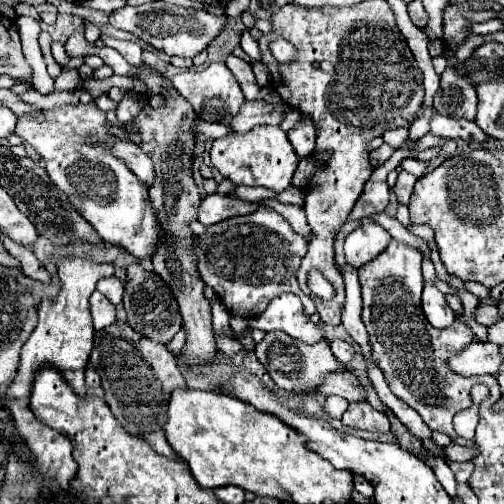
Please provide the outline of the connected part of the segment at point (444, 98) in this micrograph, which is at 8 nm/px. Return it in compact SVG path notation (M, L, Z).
M452 67L442 73L440 89L434 97L434 109L446 117L458 117L474 121L476 117L476 89L466 83L464 77L458 77Z

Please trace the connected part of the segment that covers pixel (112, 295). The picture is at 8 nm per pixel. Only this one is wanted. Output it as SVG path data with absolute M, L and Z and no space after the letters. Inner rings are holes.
M108 277L108 279L100 279L96 289L106 295L110 299L110 303L118 305L122 301L122 293L124 293L124 285L118 281L118 277Z

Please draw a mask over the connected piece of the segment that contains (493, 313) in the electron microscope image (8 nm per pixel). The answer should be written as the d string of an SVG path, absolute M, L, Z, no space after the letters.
M478 305L476 311L474 311L474 319L476 319L476 323L490 325L492 321L498 319L498 307L494 307L494 305Z

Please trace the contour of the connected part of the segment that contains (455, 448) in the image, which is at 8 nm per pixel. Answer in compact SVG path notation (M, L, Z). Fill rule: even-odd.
M452 443L450 447L444 447L444 453L448 455L450 461L470 461L470 459L474 459L474 455L478 455L478 451L468 449L468 447L460 447L456 443Z

